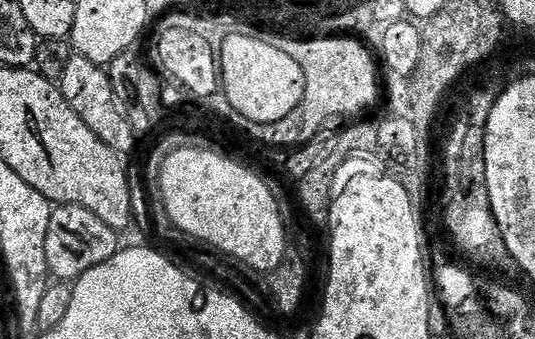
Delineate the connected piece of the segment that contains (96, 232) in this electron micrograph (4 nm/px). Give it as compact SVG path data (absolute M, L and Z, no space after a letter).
M76 203L54 206L51 225L47 229L47 265L49 274L54 280L69 279L75 281L87 269L95 269L95 265L103 265L119 249L118 232L107 226L95 213Z

